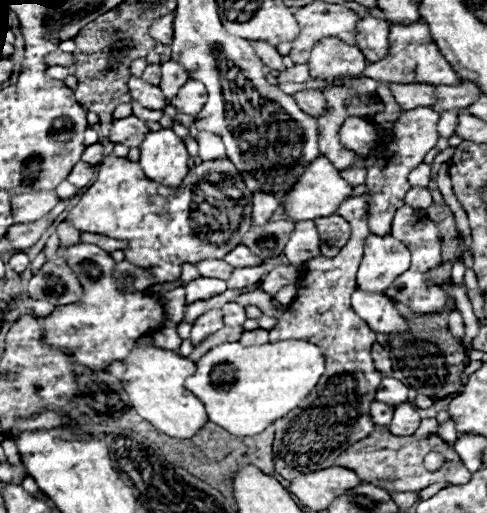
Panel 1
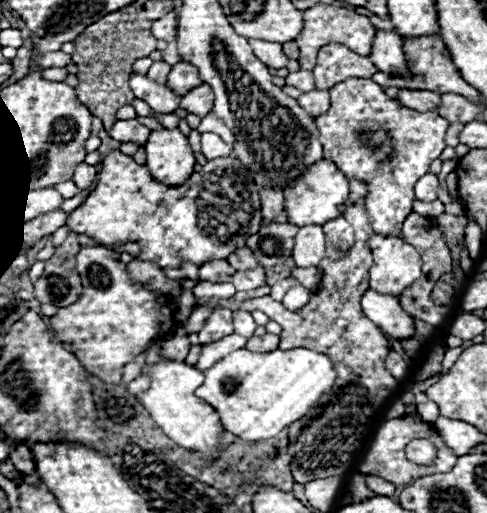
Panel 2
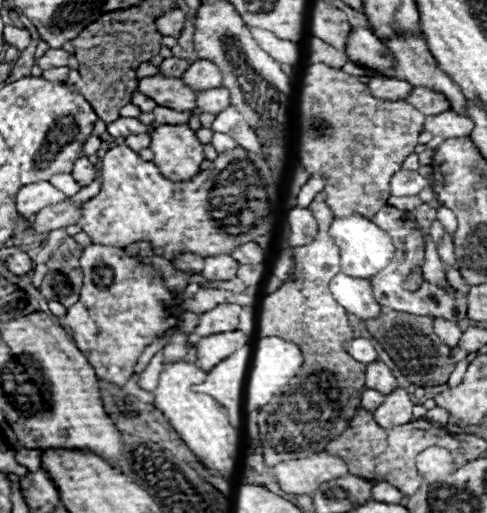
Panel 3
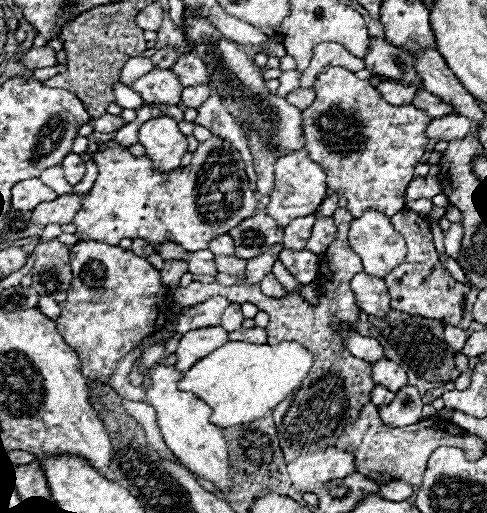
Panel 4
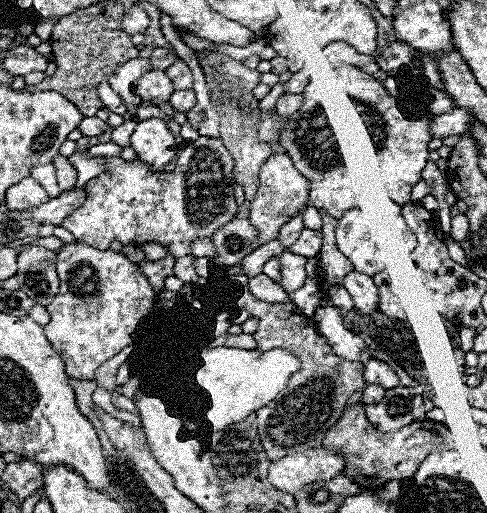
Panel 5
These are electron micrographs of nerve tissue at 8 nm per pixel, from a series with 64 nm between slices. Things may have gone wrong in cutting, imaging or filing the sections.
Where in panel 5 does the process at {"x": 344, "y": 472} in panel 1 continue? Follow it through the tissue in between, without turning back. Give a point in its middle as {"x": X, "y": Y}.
{"x": 298, "y": 469}

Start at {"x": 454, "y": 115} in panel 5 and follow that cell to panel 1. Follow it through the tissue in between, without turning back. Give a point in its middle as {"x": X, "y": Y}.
{"x": 469, "y": 128}

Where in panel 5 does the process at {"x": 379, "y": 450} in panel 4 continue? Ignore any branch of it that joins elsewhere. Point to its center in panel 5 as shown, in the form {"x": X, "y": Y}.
{"x": 373, "y": 458}

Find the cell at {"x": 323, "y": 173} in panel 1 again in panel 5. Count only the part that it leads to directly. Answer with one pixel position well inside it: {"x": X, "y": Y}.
{"x": 283, "y": 192}

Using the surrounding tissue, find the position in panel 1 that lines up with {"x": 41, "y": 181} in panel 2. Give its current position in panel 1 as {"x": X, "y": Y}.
{"x": 36, "y": 178}

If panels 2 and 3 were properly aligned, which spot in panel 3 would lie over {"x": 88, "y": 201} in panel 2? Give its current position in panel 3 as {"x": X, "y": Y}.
{"x": 91, "y": 200}

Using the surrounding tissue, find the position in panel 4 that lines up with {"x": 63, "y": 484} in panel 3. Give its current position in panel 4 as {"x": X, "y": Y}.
{"x": 52, "y": 482}

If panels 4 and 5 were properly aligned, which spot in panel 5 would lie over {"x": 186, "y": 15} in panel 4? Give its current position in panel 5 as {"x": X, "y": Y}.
{"x": 175, "y": 20}

